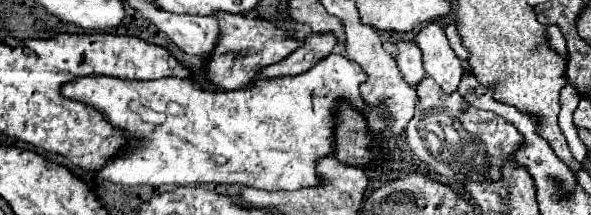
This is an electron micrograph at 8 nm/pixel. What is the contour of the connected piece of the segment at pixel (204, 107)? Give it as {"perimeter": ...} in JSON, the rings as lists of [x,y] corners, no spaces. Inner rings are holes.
{"perimeter":[[[330,54],[326,58],[322,58],[322,62],[316,62],[306,74],[298,74],[298,76],[282,76],[282,78],[260,78],[254,80],[250,86],[242,88],[242,90],[208,90],[202,88],[190,80],[182,80],[182,78],[158,78],[158,80],[124,80],[124,78],[114,78],[114,76],[82,76],[82,78],[74,78],[68,84],[64,84],[60,88],[60,94],[64,98],[70,100],[78,100],[86,106],[92,106],[94,110],[98,110],[102,116],[106,116],[106,120],[128,134],[128,144],[124,146],[124,150],[112,158],[110,162],[106,162],[104,170],[98,170],[96,176],[114,184],[124,184],[124,186],[138,186],[138,184],[146,184],[146,186],[164,186],[164,184],[176,184],[176,186],[194,186],[194,184],[242,184],[242,186],[252,186],[252,188],[262,188],[262,190],[298,190],[304,186],[316,186],[318,184],[318,174],[316,174],[316,160],[322,156],[332,154],[334,150],[334,112],[340,100],[348,100],[354,108],[364,110],[364,102],[360,98],[358,86],[366,80],[366,74],[362,72],[362,68],[348,60],[342,54]],[[136,104],[144,106],[144,110],[150,112],[150,118],[142,116],[136,110]]]}

